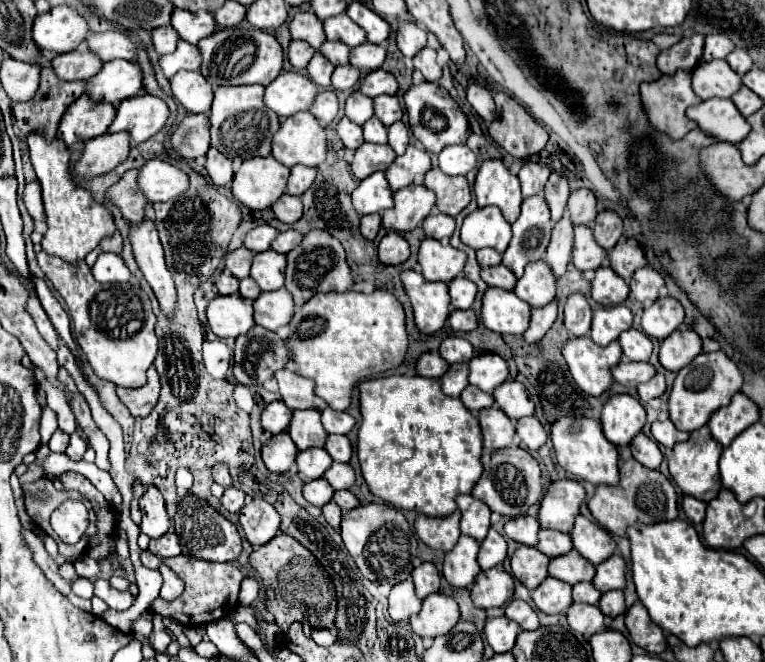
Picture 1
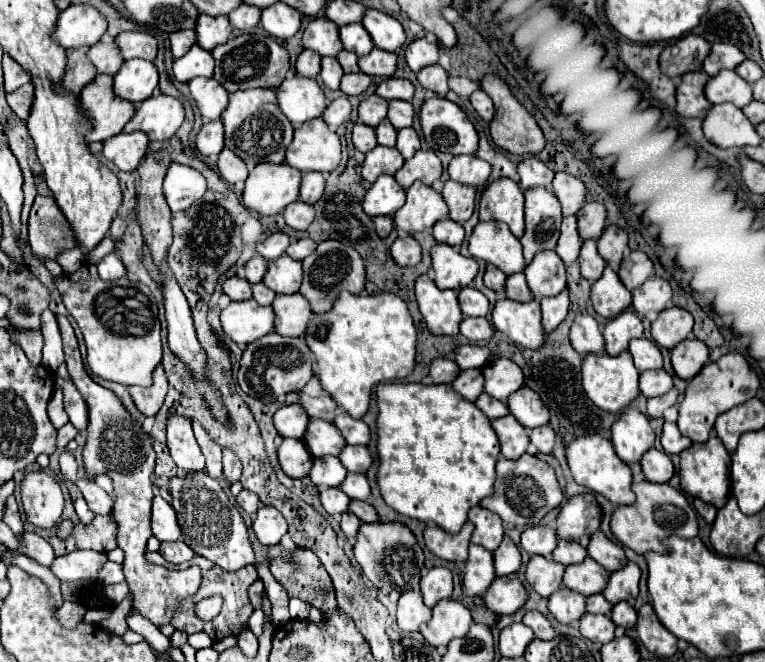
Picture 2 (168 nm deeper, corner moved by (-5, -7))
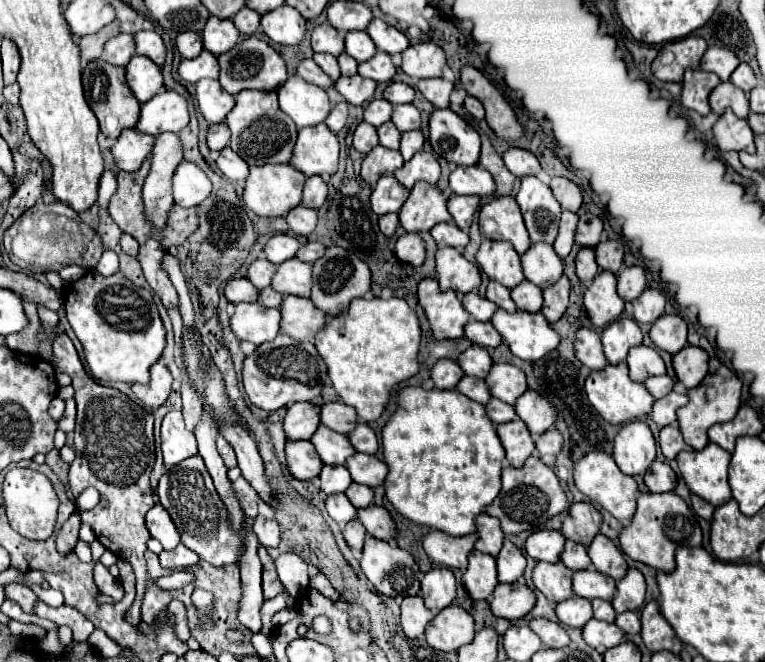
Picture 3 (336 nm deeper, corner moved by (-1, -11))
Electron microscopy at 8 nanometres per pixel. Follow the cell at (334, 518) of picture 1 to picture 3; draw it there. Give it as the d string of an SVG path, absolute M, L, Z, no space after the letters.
M352 520L344 528L344 538L346 538L348 546L360 556L362 554L362 546L364 546L364 538L366 538L366 528L358 520Z

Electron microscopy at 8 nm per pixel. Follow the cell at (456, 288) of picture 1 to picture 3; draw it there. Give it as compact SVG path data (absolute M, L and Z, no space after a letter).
M468 292L468 294L464 294L462 304L464 304L464 308L468 310L468 314L470 314L474 320L480 320L480 322L490 322L492 316L494 316L494 312L498 310L496 304L488 302L488 300L482 298L478 292Z

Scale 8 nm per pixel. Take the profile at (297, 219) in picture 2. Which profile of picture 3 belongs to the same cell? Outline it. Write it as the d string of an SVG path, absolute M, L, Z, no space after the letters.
M296 206L286 216L286 222L290 224L290 228L300 236L310 236L314 232L314 228L316 228L316 220L318 220L316 210L306 208L306 206Z

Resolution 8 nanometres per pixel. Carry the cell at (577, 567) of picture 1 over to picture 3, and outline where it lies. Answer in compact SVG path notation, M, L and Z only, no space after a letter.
M594 568L574 572L572 582L574 582L574 594L582 596L582 598L588 598L588 600L600 598L600 600L610 602L616 594L616 580L610 578L610 576L600 574Z

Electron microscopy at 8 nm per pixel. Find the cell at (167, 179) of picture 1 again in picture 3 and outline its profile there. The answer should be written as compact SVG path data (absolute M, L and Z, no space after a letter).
M184 160L178 166L178 170L172 178L172 184L174 184L172 186L174 202L180 204L182 208L198 206L212 192L212 182L204 174L204 170L200 166L196 166L194 162L188 162L188 160Z

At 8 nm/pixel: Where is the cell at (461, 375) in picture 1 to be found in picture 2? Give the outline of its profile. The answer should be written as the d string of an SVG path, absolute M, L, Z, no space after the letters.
M462 370L458 378L452 382L452 388L470 402L474 402L480 396L482 386L484 386L484 378L480 370Z

